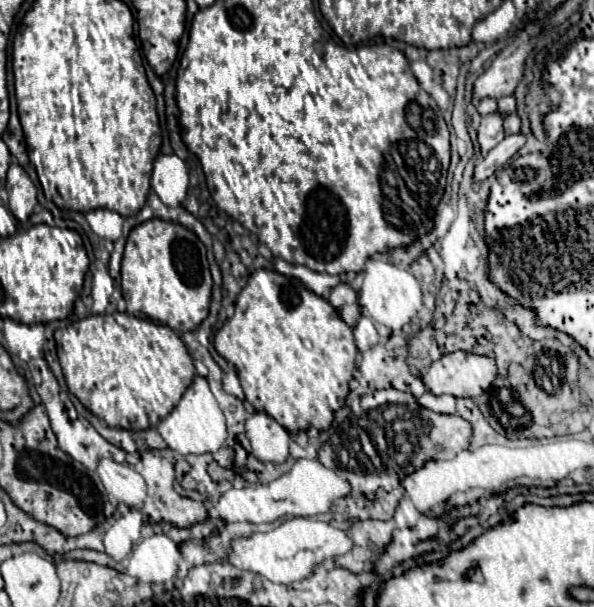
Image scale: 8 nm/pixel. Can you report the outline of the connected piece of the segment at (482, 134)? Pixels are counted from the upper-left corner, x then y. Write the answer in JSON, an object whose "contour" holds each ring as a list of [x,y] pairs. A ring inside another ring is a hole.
{"contour":[[[499,112],[489,114],[489,116],[483,116],[481,118],[481,124],[477,128],[477,142],[479,142],[479,148],[481,148],[479,160],[485,158],[485,154],[493,146],[497,146],[503,138],[505,138],[505,134],[503,134],[503,118],[499,116]]]}

